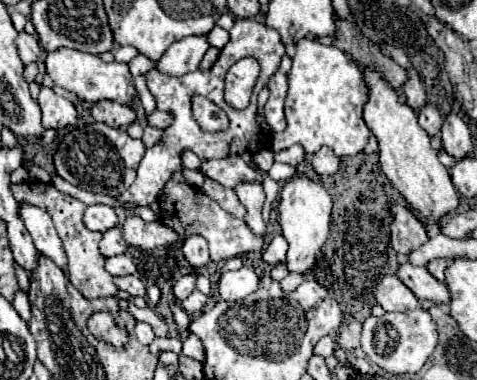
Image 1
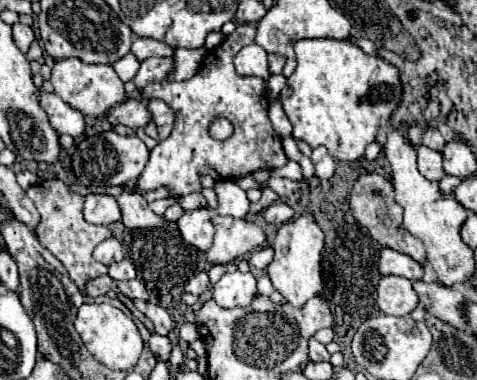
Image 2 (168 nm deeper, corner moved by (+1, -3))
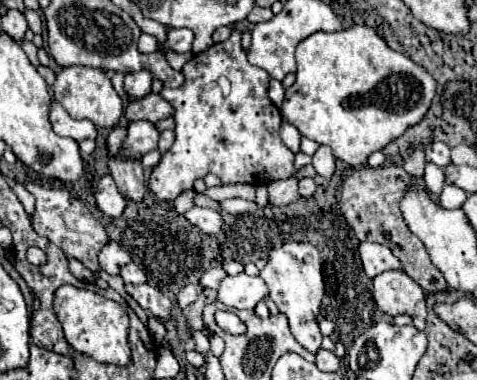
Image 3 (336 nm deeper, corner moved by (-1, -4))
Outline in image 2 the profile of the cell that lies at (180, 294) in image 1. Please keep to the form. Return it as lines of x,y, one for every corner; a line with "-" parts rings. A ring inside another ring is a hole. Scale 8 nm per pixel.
207,272
197,274
193,280
189,280
185,284
185,292
187,294
195,294
195,296
201,296
207,288
209,288
209,276
207,276

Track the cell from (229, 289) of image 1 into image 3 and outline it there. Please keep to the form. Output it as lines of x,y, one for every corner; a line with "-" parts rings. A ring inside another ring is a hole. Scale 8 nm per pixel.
239,273
235,277
225,277
225,281
221,281
217,299
227,307
253,309
267,295
267,283
261,277
249,277
247,273

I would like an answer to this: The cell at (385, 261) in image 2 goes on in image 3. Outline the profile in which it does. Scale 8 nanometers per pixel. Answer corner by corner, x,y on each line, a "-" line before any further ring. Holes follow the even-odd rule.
365,241
365,243
359,243
357,253
361,257
361,265
367,277
375,277
389,269
401,269
401,263
397,261
397,257
393,257
389,247
385,245

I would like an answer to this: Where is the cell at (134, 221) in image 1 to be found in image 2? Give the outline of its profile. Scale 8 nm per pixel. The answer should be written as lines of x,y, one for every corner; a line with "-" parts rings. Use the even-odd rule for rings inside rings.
123,192
119,198
119,208
121,208
121,222
125,224
127,230
153,230
153,228
161,228
167,230
169,222
155,216
145,198
141,194
131,194
131,192

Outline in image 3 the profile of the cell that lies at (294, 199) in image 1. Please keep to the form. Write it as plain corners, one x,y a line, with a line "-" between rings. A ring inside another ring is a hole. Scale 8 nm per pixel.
283,243
271,251
267,265
261,269
261,279
269,285
269,297
275,301
281,313
287,315
293,337
311,353
321,347
321,331
317,315
321,311
321,299
325,295
325,281
321,271
319,251
311,243

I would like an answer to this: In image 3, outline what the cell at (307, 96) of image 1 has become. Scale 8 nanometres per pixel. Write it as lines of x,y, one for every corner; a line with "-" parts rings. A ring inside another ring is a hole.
351,25
337,33
317,31
303,39
295,49
297,81
287,89
281,115
295,125
301,135
331,147
333,155
347,165
363,165
373,151
381,151
387,143
401,137
409,127
417,125
431,109
437,81
425,67
417,65
409,55
393,51
373,27

